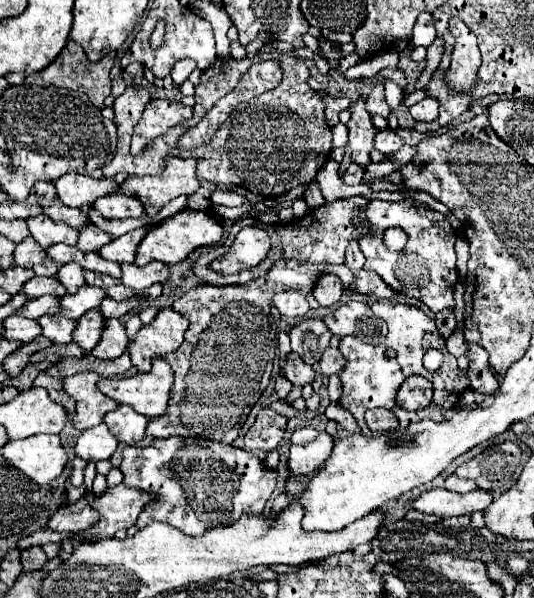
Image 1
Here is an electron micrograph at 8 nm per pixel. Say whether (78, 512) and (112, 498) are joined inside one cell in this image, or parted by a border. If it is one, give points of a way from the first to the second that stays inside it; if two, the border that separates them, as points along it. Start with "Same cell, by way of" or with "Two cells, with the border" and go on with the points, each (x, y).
Two cells, with the border (76, 534), (91, 528), (91, 525), (94, 525), (100, 519), (99, 513), (90, 506), (90, 502), (82, 498)

